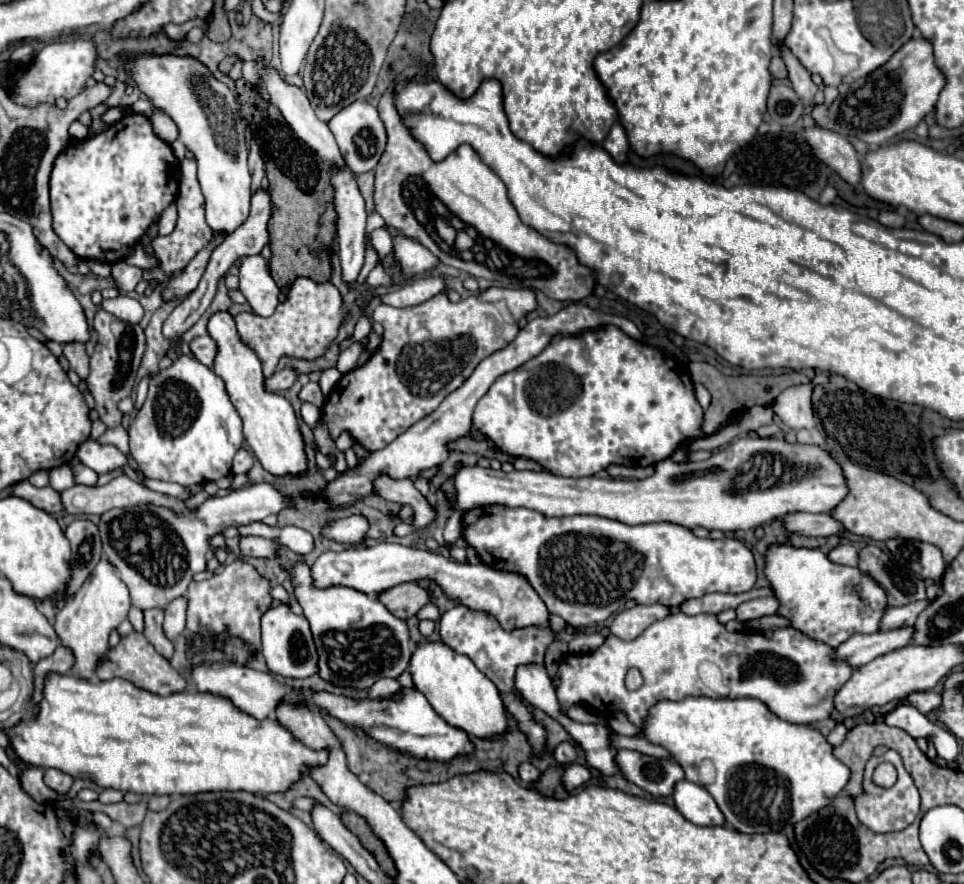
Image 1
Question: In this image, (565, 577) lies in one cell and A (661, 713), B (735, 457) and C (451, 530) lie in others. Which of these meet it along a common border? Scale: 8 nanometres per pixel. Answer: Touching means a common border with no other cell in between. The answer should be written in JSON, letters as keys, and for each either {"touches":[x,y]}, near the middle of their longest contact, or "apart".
{"A":"apart","B":{"touches":[580,514]},"C":{"touches":[461,525]}}

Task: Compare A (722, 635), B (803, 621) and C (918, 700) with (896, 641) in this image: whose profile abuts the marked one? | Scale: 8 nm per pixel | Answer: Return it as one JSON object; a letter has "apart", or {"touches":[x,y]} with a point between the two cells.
{"A":{"touches":[841,660]},"B":{"touches":[854,634]},"C":"apart"}

